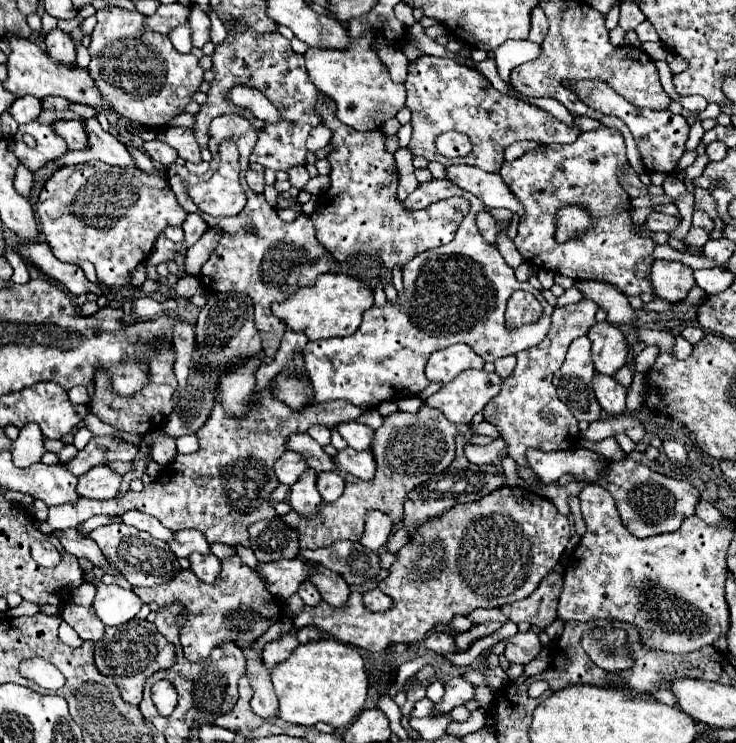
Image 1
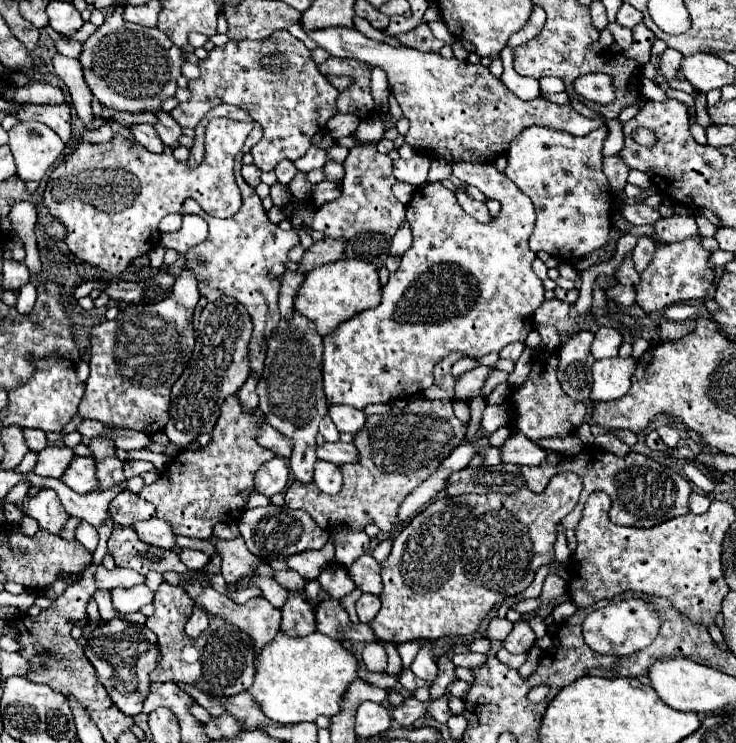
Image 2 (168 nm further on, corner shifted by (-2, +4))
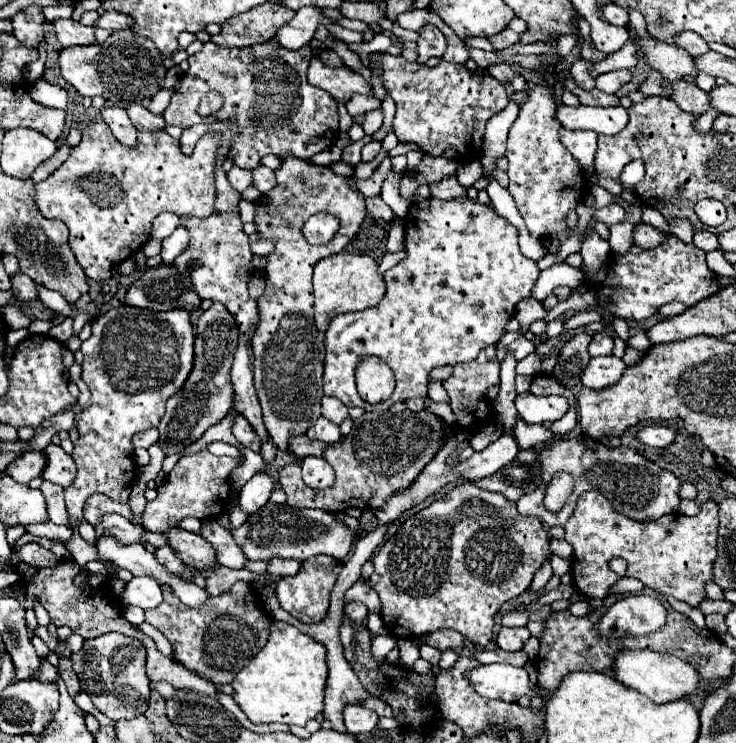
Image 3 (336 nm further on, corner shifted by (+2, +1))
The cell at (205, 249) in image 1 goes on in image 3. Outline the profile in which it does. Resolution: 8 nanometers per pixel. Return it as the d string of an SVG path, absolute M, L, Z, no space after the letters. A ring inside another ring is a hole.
M121 305L121 307L109 309L105 315L95 317L91 325L93 325L93 333L81 345L81 351L85 355L83 381L87 383L91 391L91 399L87 403L87 409L83 409L75 417L79 439L75 441L75 449L71 457L77 465L77 477L69 487L65 487L65 503L67 503L67 513L69 513L73 529L77 529L75 521L83 519L83 503L87 501L91 493L105 493L107 497L119 503L129 501L131 485L137 479L137 465L131 459L133 457L131 437L135 433L141 433L149 427L159 425L165 413L167 399L173 397L183 387L183 381L187 381L193 369L195 335L189 323L189 313L185 309L149 311L149 309Z

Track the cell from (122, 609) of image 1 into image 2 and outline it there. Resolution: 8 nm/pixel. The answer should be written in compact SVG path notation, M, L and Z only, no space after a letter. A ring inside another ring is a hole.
M145 584L133 588L115 588L111 590L111 602L119 614L133 614L139 612L141 606L153 602L153 592Z

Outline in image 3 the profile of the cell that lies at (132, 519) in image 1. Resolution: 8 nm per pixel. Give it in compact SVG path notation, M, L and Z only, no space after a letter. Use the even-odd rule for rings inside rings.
M95 493L95 495L91 495L91 497L87 499L85 513L83 513L85 521L91 523L91 525L95 525L95 521L99 521L101 515L105 515L105 513L119 513L119 515L131 519L131 509L129 509L129 505L111 501L111 499L109 499L107 495L103 495L103 493Z

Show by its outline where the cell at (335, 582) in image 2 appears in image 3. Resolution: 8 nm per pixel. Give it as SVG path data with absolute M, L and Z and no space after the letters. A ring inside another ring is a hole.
M327 555L309 557L307 561L301 561L301 569L295 577L283 577L277 583L275 591L277 591L281 607L303 623L319 623L327 613L329 593L331 593L335 581L337 581L341 567L343 567L341 561L335 561L333 557L327 557Z

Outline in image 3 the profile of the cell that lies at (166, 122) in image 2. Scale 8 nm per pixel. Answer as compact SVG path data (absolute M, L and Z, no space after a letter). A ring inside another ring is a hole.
M131 103L125 111L137 131L161 131L165 127L163 117L149 113L141 103Z

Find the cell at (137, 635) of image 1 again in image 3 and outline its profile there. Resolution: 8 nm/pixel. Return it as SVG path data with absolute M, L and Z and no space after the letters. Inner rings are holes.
M105 633L95 639L87 639L83 647L71 655L73 671L81 683L81 689L91 697L93 705L111 721L133 719L149 707L149 679L145 675L145 647L137 639Z

